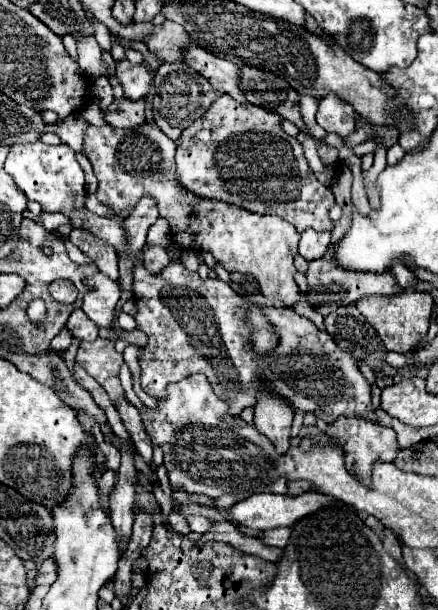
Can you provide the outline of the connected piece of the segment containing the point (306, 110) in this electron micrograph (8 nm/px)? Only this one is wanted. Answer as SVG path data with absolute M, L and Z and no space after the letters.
M302 94L302 96L298 98L298 108L300 108L300 114L302 114L302 118L304 118L310 134L312 134L314 138L324 138L324 136L326 136L326 130L322 130L322 128L316 124L316 120L314 120L314 118L316 118L314 114L316 114L316 110L318 110L318 104L320 104L320 100L314 98L314 96Z

